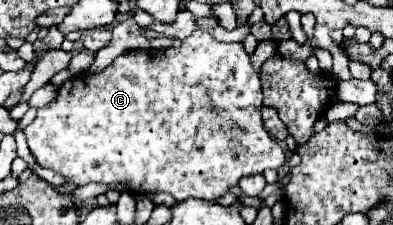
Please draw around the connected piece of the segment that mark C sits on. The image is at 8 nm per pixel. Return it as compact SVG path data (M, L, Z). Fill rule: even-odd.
M194 30L178 48L164 48L164 50L128 50L114 58L114 62L104 68L102 72L82 72L80 76L74 76L66 80L62 86L58 86L58 94L54 102L48 106L38 108L38 114L30 126L24 128L28 148L36 162L42 168L50 168L56 174L64 176L66 182L76 184L78 188L86 184L124 184L128 186L130 194L158 194L166 192L174 196L178 202L188 200L188 198L200 198L208 202L216 202L220 196L224 196L232 186L238 186L240 178L252 176L252 174L262 174L268 168L278 170L286 162L286 152L282 150L282 144L276 142L268 130L264 128L262 122L262 82L258 72L250 64L250 54L244 50L242 44L226 44L218 42L210 32Z

